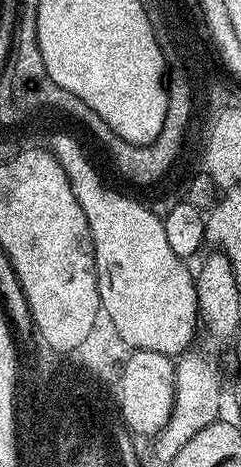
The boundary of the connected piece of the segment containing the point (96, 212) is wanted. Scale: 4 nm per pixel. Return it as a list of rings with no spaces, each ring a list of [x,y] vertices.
[[[55,135],[49,144],[55,160],[65,169],[73,197],[85,213],[95,246],[95,276],[99,305],[110,314],[124,345],[136,351],[156,351],[178,357],[192,346],[200,326],[193,271],[169,249],[163,220],[143,203],[110,191],[99,180],[93,164],[71,135]]]

